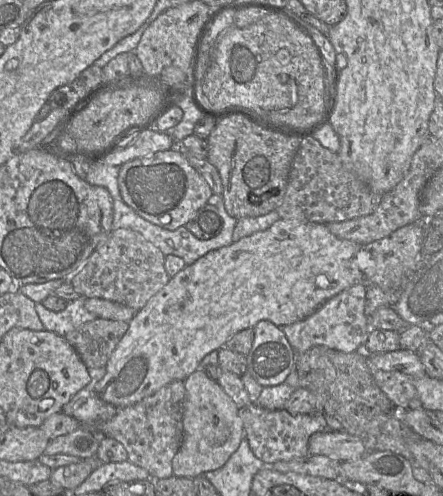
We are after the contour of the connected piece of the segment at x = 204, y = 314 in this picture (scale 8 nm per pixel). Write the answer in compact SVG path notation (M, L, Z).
M277 220L270 228L256 232L250 236L241 238L229 246L222 247L208 252L191 265L186 265L175 276L171 277L168 283L159 290L149 301L138 310L128 323L128 329L118 342L115 350L110 356L105 368L106 373L95 386L95 394L104 402L112 404L116 409L133 405L144 398L152 395L166 384L185 379L200 368L201 360L210 352L219 350L227 340L234 334L245 329L253 329L255 325L267 320L282 328L294 322L301 321L313 314L324 302L331 297L358 283L365 283L365 274L357 265L357 253L362 245L356 242L341 239L332 234L325 223L301 222L298 220Z

